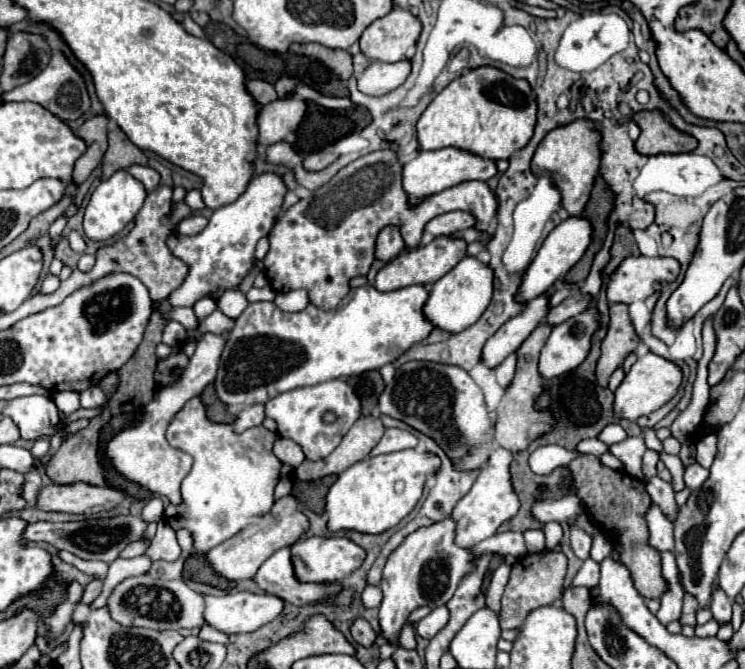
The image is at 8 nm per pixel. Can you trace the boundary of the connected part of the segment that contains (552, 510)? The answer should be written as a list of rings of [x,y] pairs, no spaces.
[[[565,496],[561,500],[539,500],[533,504],[533,516],[541,522],[567,522],[583,514],[581,500],[577,496]]]

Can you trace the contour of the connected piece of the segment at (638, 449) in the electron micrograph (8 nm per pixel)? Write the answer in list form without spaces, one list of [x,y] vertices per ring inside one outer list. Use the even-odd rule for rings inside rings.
[[[635,436],[635,438],[627,438],[619,444],[613,444],[609,448],[611,454],[615,454],[623,464],[625,464],[625,472],[629,476],[637,476],[639,480],[643,478],[643,472],[641,472],[641,458],[645,454],[647,446],[643,442],[641,436]]]

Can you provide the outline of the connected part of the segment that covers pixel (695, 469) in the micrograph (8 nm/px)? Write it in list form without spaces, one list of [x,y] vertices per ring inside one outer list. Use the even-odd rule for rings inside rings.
[[[697,462],[691,464],[687,470],[685,470],[685,486],[691,488],[691,490],[697,490],[705,480],[709,478],[709,470],[699,466]]]

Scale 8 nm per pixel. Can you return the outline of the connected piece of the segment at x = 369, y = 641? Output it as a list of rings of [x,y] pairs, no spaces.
[[[357,618],[357,620],[353,622],[351,634],[353,634],[353,640],[355,640],[357,644],[365,646],[365,648],[371,648],[371,646],[375,644],[375,638],[377,638],[375,630],[373,630],[373,628],[369,626],[369,622],[363,620],[363,618]]]

